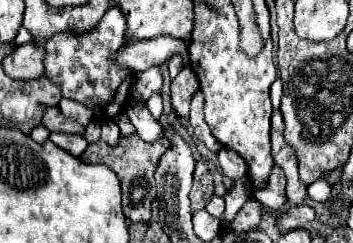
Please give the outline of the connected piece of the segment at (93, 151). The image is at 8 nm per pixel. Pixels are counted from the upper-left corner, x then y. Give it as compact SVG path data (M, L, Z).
M136 133L130 137L120 137L118 145L110 147L104 141L92 143L86 147L86 151L80 155L86 163L102 163L108 165L112 171L118 173L122 181L122 199L124 199L124 215L132 223L148 223L152 215L152 201L156 199L156 183L154 183L154 171L160 163L160 157L164 151L170 149L170 141L164 137L162 143L146 143Z

